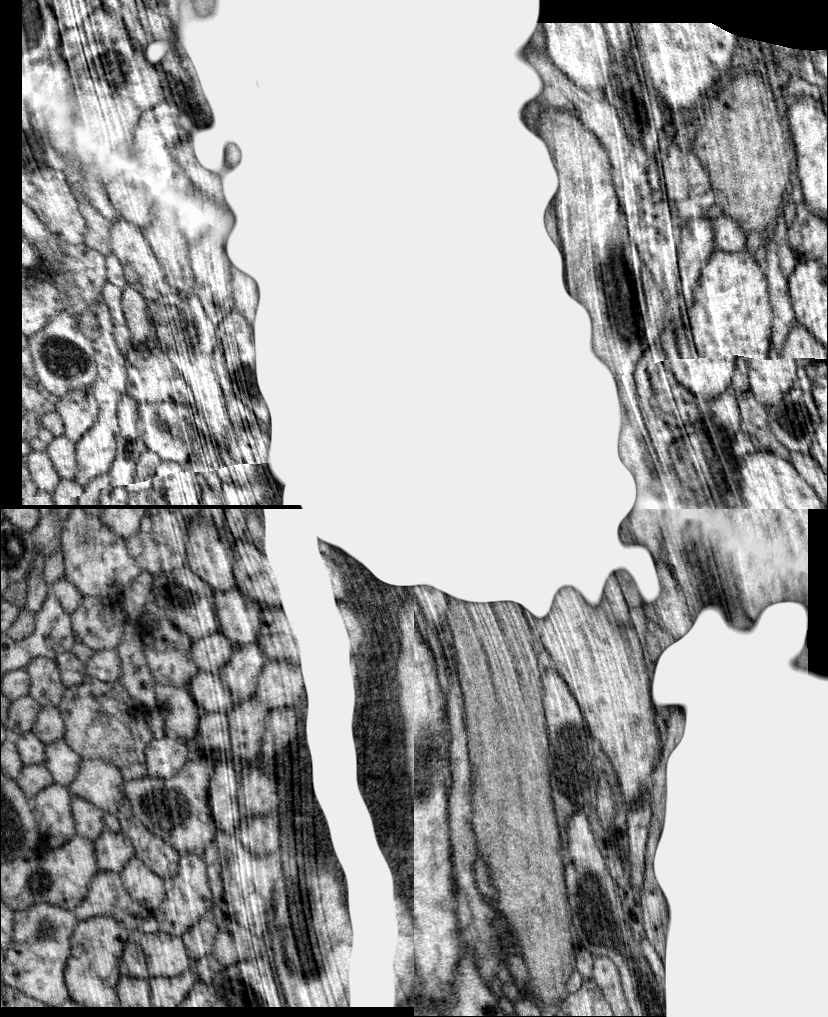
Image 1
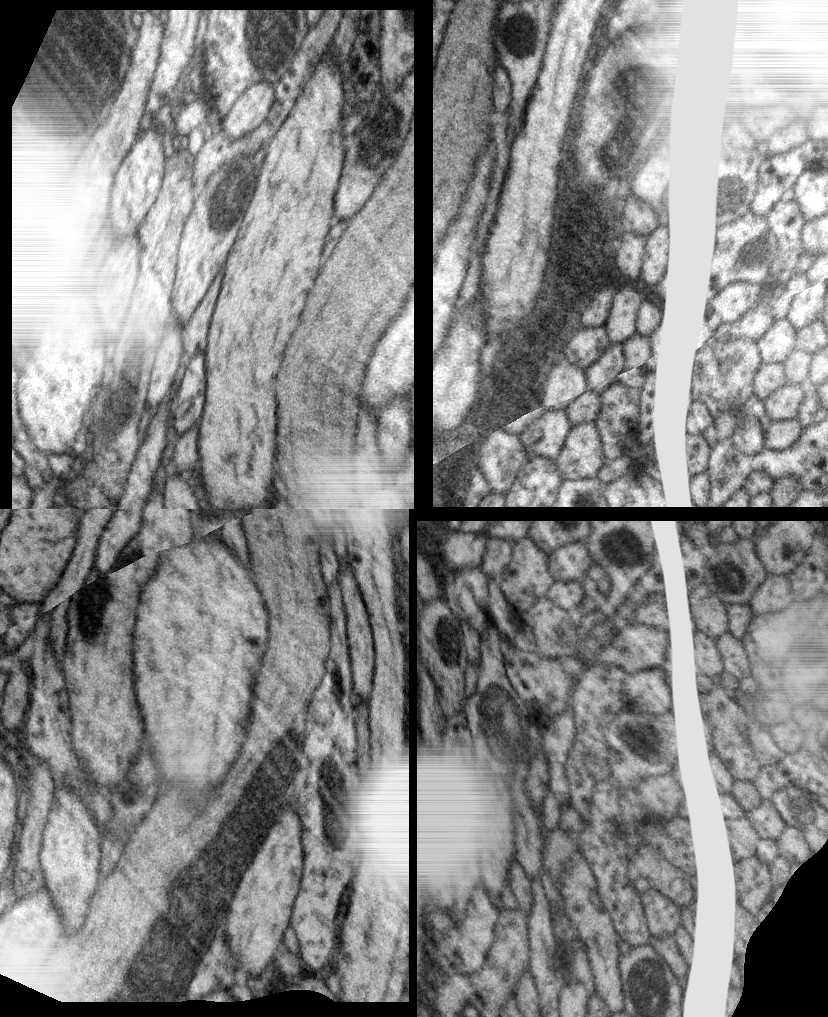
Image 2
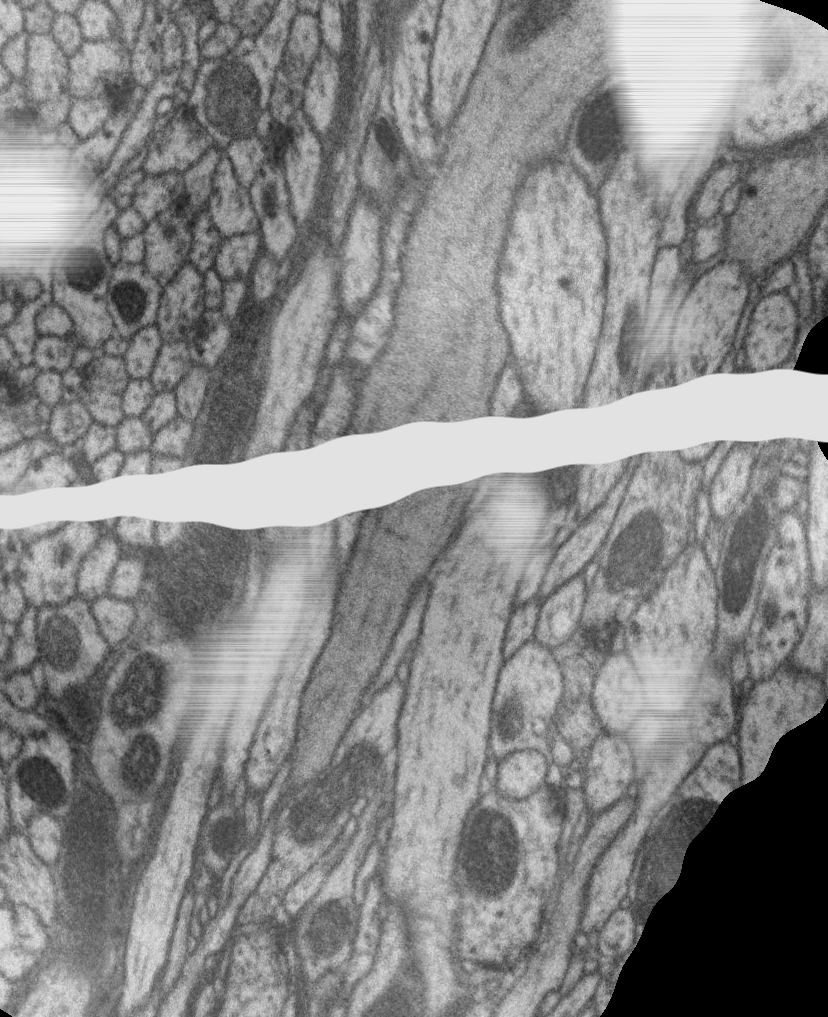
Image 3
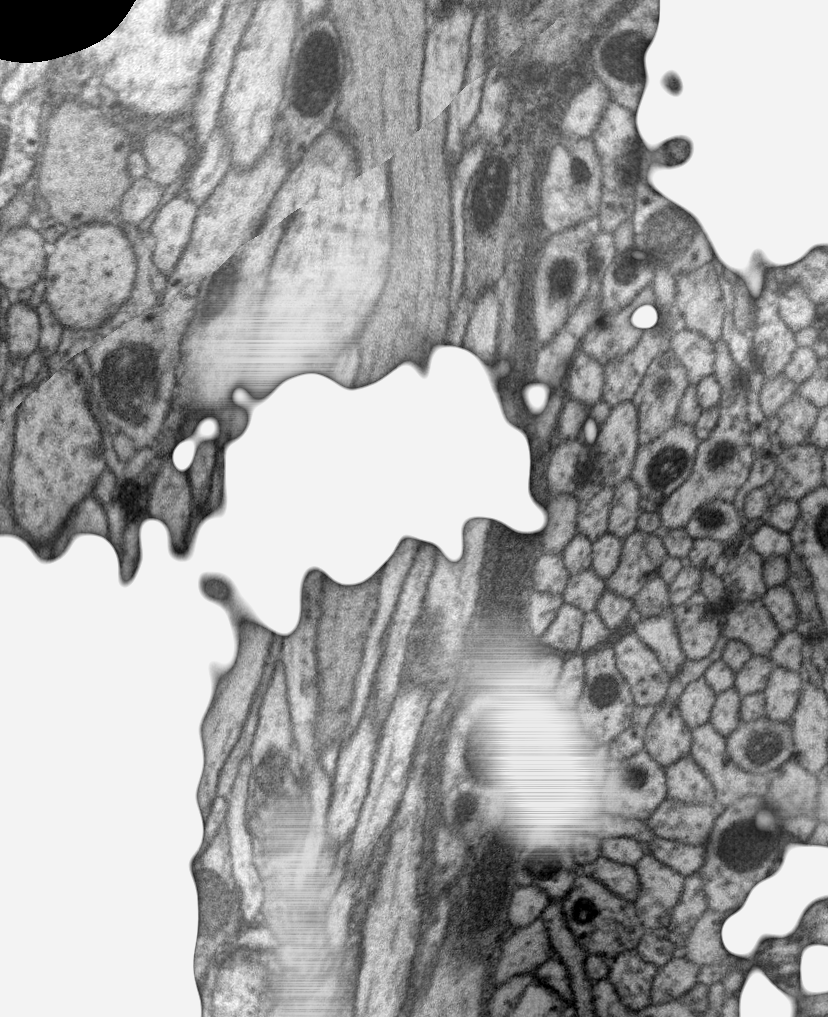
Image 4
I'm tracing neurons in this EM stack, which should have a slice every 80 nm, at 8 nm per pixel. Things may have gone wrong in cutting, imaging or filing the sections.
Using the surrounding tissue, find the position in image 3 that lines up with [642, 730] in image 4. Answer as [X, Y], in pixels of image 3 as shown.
[5, 573]

